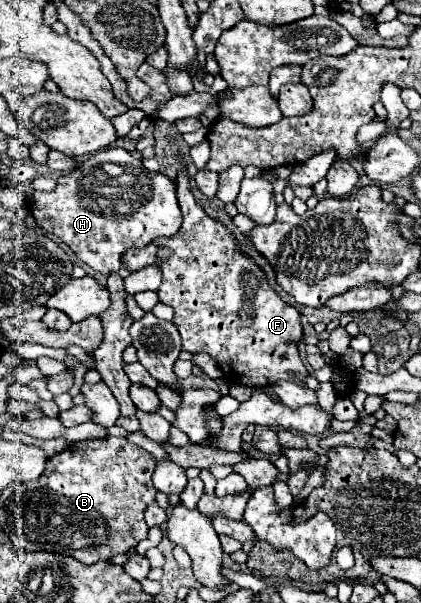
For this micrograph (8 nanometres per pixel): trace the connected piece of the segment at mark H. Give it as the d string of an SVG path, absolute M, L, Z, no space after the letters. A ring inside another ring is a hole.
M123 148L93 154L79 168L61 176L53 192L35 190L29 208L39 228L59 238L101 274L119 270L123 250L143 248L159 236L173 236L183 222L175 182L165 174L149 172L137 156Z

